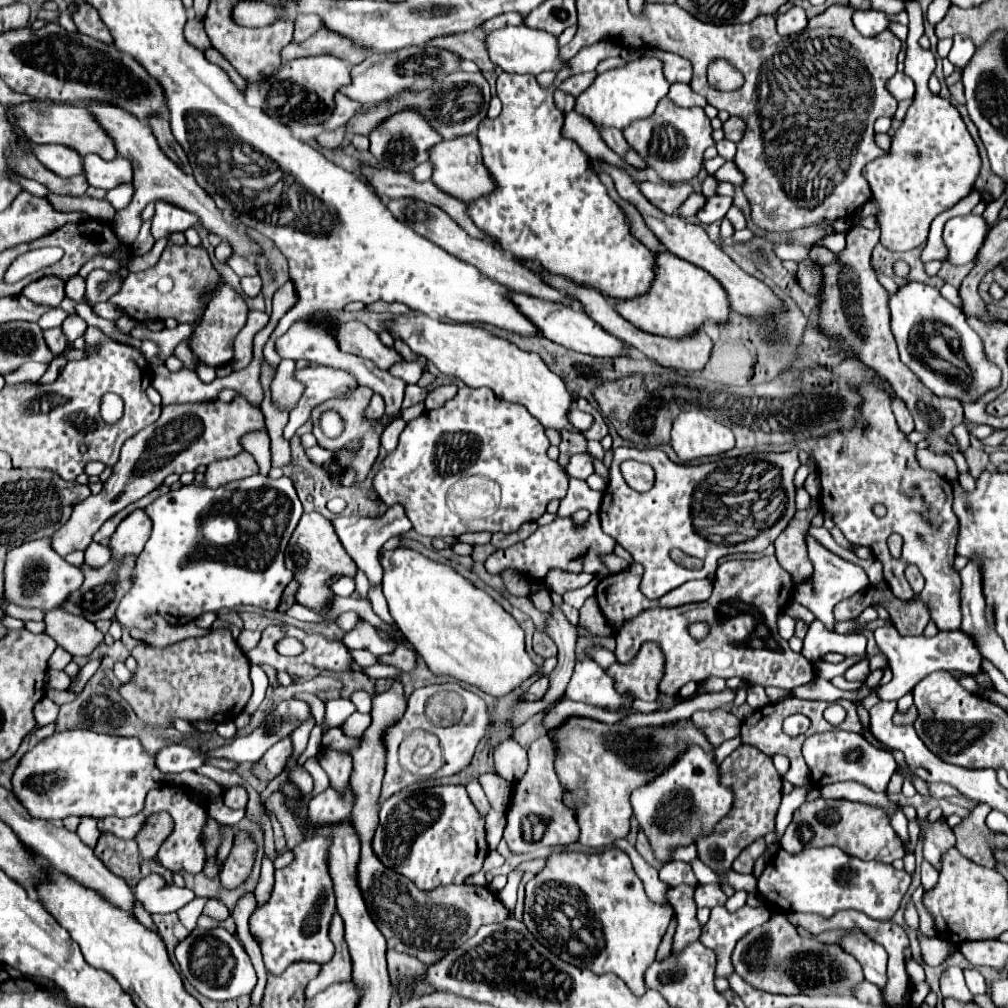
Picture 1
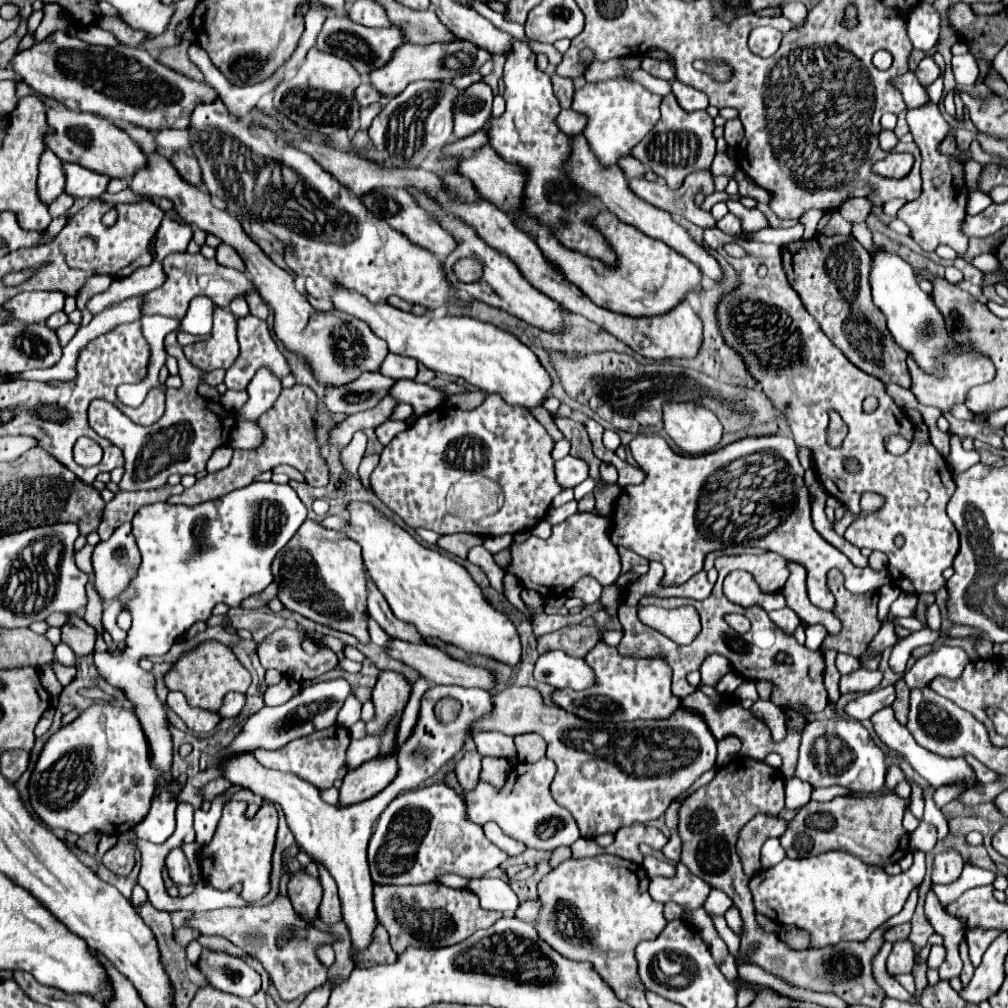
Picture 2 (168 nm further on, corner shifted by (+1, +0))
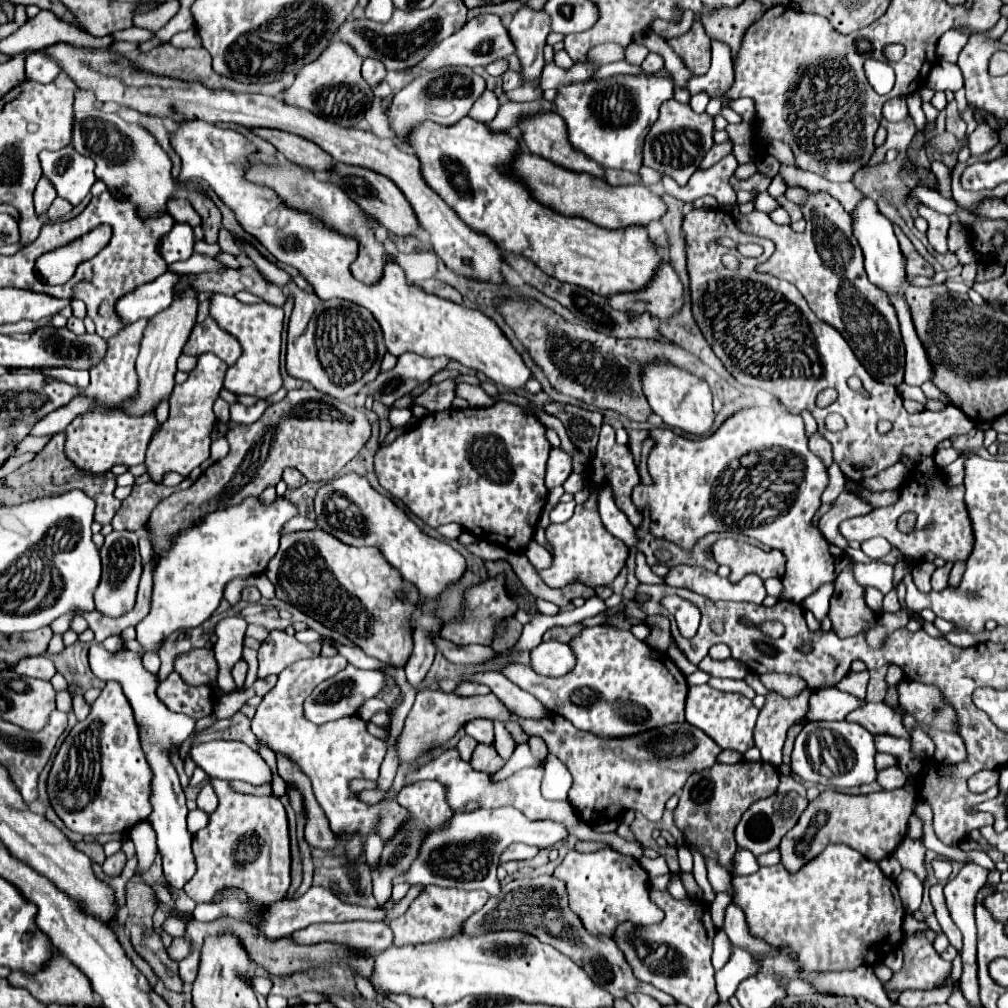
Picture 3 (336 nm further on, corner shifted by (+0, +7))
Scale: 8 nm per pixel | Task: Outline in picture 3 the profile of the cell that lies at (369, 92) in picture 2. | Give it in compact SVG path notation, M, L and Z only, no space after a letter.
M367 58L363 62L363 78L367 80L367 84L371 88L375 88L379 82L383 82L385 76L387 76L387 70L385 70L385 66L379 60L369 60Z

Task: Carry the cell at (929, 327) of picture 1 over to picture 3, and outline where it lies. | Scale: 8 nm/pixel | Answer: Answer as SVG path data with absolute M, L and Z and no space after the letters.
M865 198L853 212L853 234L857 236L863 254L865 254L865 270L869 280L881 288L889 298L893 296L903 296L903 286L907 280L907 272L905 272L905 256L899 248L897 236L893 234L893 224L879 214L877 204L871 198Z

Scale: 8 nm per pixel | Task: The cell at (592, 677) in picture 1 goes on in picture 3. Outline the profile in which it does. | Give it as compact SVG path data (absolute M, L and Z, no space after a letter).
M557 640L541 642L531 650L531 666L537 674L543 676L565 676L567 672L573 670L575 664L573 650L567 644L561 644Z

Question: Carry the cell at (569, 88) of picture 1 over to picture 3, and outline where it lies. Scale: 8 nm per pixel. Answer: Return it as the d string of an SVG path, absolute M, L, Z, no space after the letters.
M629 44L625 48L625 60L629 64L637 64L639 66L647 54L649 54L649 50L645 46L641 46L641 44Z

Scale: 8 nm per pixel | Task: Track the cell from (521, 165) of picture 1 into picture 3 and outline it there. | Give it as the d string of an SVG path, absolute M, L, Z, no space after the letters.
M521 8L509 28L507 28L517 58L521 62L521 78L525 82L533 82L535 86L539 84L545 60L543 60L543 48L545 48L545 38L549 34L549 16L545 12Z

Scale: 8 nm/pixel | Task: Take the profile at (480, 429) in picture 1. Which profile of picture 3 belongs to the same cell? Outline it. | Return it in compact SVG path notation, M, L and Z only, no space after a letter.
M497 402L489 408L449 408L415 420L389 446L375 454L375 474L379 484L399 498L415 516L431 528L457 522L479 540L499 544L511 552L523 552L533 538L539 516L547 504L545 466L551 444L545 440L545 426L533 416L525 416L519 406Z

